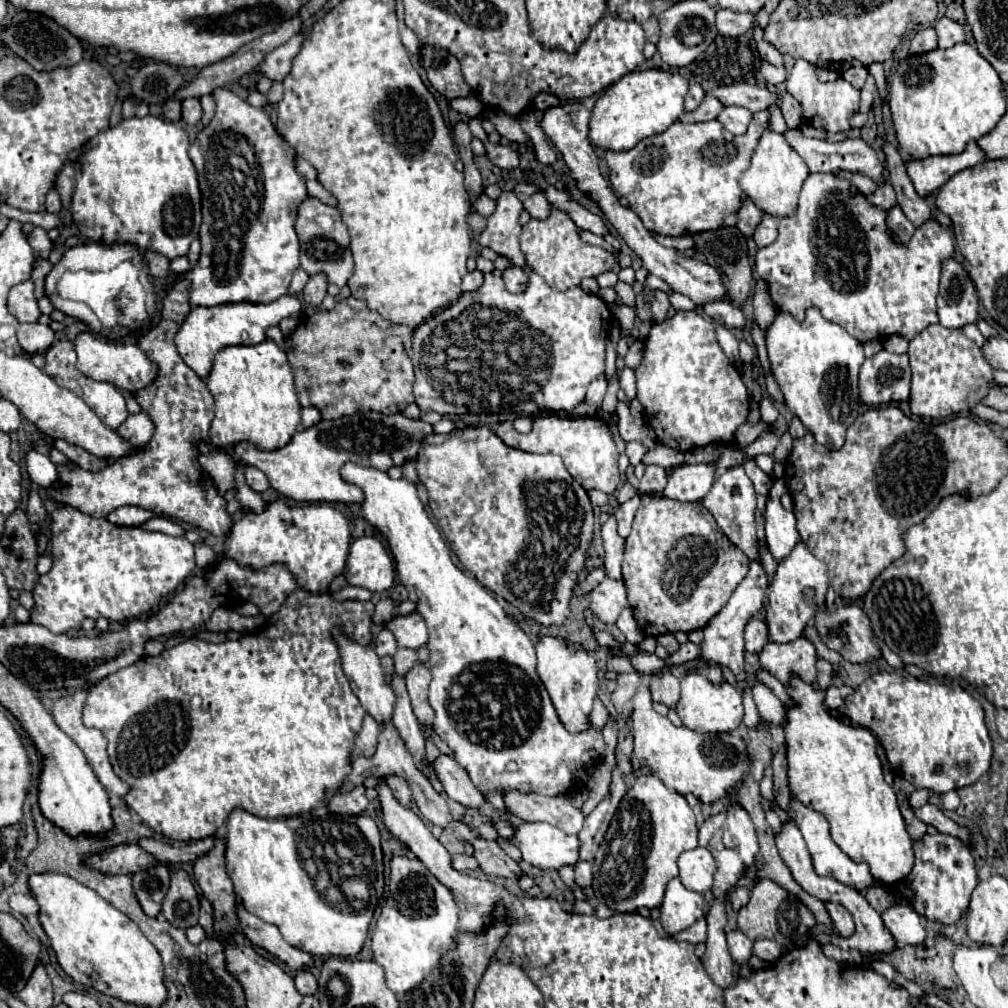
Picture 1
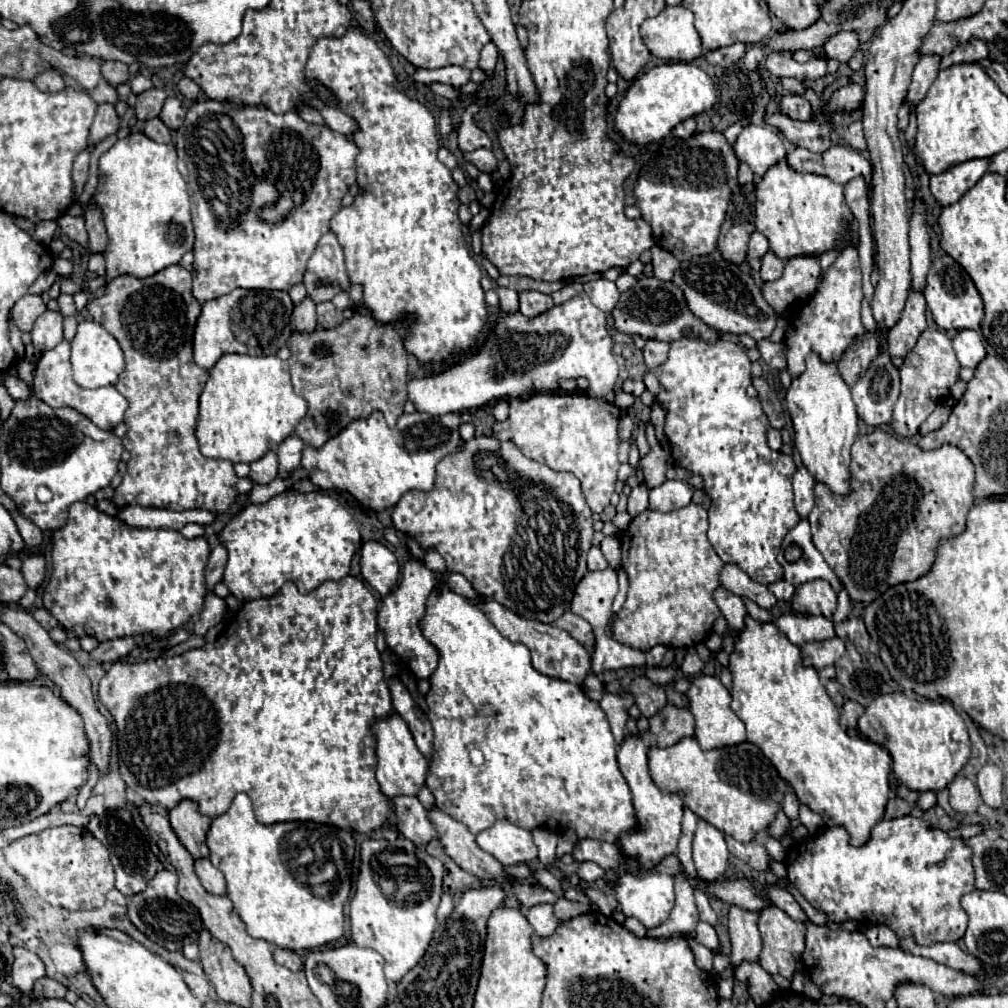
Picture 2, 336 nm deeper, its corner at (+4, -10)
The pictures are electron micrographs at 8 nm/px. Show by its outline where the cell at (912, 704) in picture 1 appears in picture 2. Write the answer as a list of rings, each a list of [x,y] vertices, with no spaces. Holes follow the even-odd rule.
[[[887,693],[877,697],[859,719],[861,733],[885,747],[893,759],[893,773],[901,785],[913,791],[945,789],[971,755],[971,743],[961,715],[949,701],[917,701],[903,693]]]

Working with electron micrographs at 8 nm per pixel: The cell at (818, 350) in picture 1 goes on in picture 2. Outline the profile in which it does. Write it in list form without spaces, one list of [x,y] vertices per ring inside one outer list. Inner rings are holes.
[[[811,353],[807,357],[807,371],[793,379],[785,401],[795,429],[795,447],[805,469],[815,477],[815,481],[827,485],[835,495],[849,495],[851,445],[859,433],[859,419],[849,385],[841,379],[837,365],[825,365],[815,353]]]

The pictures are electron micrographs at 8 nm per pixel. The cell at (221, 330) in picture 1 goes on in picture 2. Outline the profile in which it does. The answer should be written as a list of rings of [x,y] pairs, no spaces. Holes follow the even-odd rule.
[[[235,289],[219,299],[203,305],[193,335],[193,357],[203,369],[211,369],[223,353],[275,355],[293,333],[291,329],[293,301],[285,291]]]

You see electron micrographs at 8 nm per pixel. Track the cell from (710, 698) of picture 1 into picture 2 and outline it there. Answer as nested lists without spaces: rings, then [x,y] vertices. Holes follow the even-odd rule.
[[[699,675],[691,681],[691,687],[687,691],[689,703],[691,703],[691,713],[695,717],[695,739],[699,741],[703,751],[717,749],[717,747],[729,747],[745,741],[745,725],[741,719],[731,711],[731,695],[723,687],[723,683],[717,677],[709,675]]]

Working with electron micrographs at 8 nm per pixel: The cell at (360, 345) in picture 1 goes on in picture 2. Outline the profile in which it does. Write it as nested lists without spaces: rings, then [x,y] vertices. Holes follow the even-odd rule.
[[[355,313],[351,319],[345,319],[335,329],[323,329],[317,327],[313,333],[293,333],[287,341],[291,349],[289,369],[291,369],[291,383],[297,395],[301,395],[307,401],[307,415],[305,419],[295,427],[295,435],[313,449],[323,447],[333,435],[339,435],[341,429],[345,429],[353,419],[347,415],[345,401],[355,397],[363,405],[363,417],[369,417],[373,411],[381,411],[387,419],[387,423],[393,427],[403,413],[403,405],[407,401],[407,351],[403,347],[403,341],[399,333],[387,325],[379,327],[377,321],[371,317]]]

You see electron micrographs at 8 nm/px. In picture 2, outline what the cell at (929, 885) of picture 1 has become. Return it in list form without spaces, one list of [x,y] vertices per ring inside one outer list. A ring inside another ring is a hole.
[[[905,815],[905,817],[897,817],[897,819],[889,819],[889,821],[879,821],[873,831],[871,831],[871,837],[865,845],[861,847],[855,847],[851,845],[851,839],[849,839],[849,833],[845,831],[845,827],[829,827],[827,831],[823,831],[821,835],[815,835],[813,839],[809,841],[803,841],[803,843],[795,843],[789,851],[787,851],[787,857],[785,857],[785,865],[787,865],[787,873],[789,873],[789,881],[793,883],[793,887],[821,913],[827,915],[829,921],[847,921],[847,919],[853,919],[853,921],[879,921],[881,919],[885,921],[885,925],[899,937],[899,939],[905,939],[905,937],[913,937],[917,943],[921,945],[929,945],[929,943],[945,943],[945,941],[959,941],[967,929],[967,913],[963,911],[959,899],[973,891],[975,889],[975,871],[973,871],[973,865],[971,865],[971,851],[969,851],[969,845],[963,841],[963,839],[953,839],[949,837],[945,831],[941,829],[933,829],[929,827],[923,819],[917,819],[917,817],[911,817],[911,815]]]

